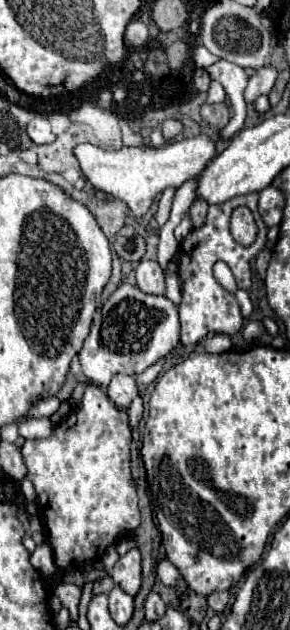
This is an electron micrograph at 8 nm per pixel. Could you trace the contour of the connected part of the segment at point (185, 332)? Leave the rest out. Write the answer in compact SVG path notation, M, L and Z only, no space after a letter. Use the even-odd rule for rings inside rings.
M245 194L245 196L235 196L223 204L211 204L207 210L205 224L201 228L193 228L179 246L179 262L177 262L177 272L179 278L183 278L183 300L179 304L179 316L181 316L181 342L185 346L195 346L199 340L207 338L209 334L235 334L243 328L243 316L236 301L235 295L227 292L217 280L213 278L213 264L217 260L227 262L227 266L233 270L233 276L239 286L251 286L251 260L265 248L267 242L267 226L261 220L257 212L257 200L259 194ZM237 206L247 206L255 214L255 222L259 226L259 236L251 248L239 246L231 232L229 232L229 216L233 208Z

